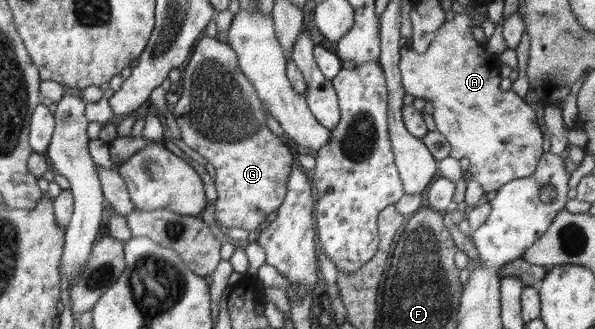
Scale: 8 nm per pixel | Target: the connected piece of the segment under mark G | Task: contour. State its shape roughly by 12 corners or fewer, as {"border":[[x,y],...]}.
{"border":[[198,40],[173,106],[216,171],[216,218],[257,230],[296,161],[229,43]]}

